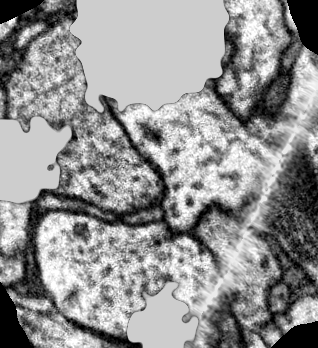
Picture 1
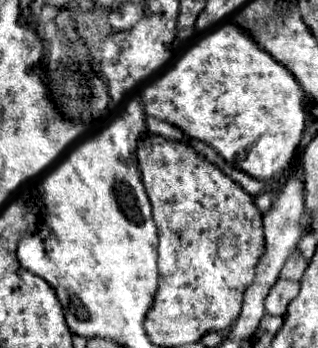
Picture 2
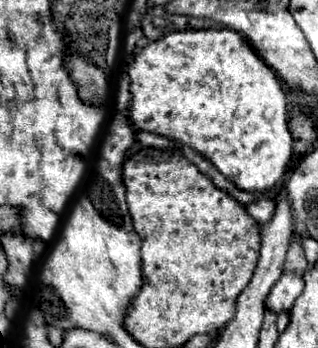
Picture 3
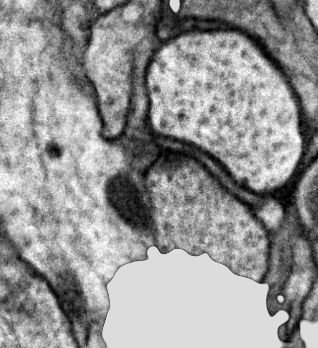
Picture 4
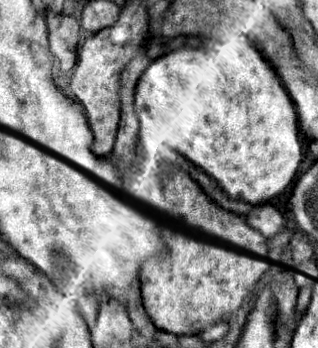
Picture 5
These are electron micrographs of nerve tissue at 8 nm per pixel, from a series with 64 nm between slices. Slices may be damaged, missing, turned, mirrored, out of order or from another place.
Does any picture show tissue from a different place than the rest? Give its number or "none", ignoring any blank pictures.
none

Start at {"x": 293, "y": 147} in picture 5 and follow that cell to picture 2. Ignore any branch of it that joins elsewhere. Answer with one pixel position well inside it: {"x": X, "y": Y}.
{"x": 210, "y": 78}

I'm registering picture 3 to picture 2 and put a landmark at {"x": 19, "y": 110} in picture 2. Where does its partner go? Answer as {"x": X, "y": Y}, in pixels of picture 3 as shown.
{"x": 35, "y": 108}

